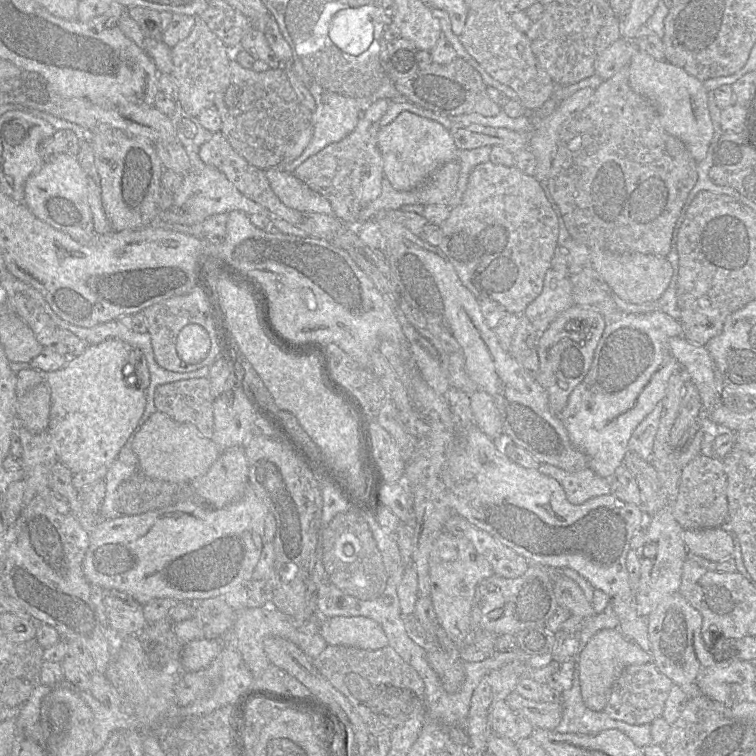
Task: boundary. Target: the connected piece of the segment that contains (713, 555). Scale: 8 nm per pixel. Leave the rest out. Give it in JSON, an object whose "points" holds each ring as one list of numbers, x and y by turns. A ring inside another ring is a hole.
{"points":[[720,527,684,530,683,540,688,552,709,561,719,563,733,558,733,538]]}

